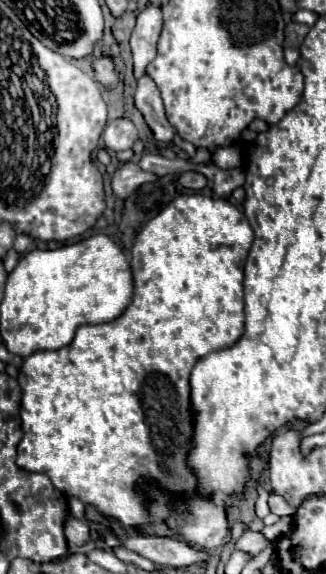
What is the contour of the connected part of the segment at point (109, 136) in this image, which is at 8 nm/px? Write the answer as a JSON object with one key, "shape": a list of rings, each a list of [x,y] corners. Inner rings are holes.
{"shape":[[[118,118],[118,120],[108,122],[102,132],[102,140],[104,140],[106,148],[114,150],[114,152],[132,148],[136,138],[138,138],[138,130],[128,118]]]}

